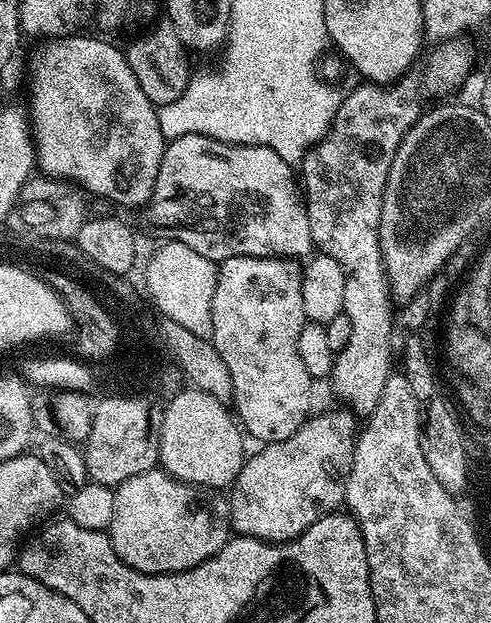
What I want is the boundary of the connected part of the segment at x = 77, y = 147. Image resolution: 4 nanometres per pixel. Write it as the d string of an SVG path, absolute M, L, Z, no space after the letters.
M74 32L69 36L51 38L43 41L38 51L34 54L34 59L30 62L30 102L28 101L28 113L30 116L30 128L34 136L34 148L36 151L36 166L43 175L53 179L65 179L69 183L81 187L87 195L95 194L98 198L107 198L110 202L115 202L118 206L138 206L145 207L149 202L156 176L160 172L160 160L166 151L167 139L160 132L160 120L156 107L144 96L140 89L140 83L136 76L132 76L132 68L128 68L128 60L121 49L117 50L110 42L105 42L102 38L89 38L83 32Z

